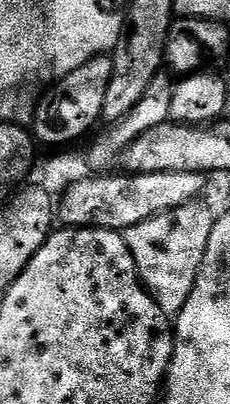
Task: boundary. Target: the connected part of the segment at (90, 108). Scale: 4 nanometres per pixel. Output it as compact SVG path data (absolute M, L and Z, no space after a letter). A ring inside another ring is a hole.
M102 54L93 60L88 60L79 70L67 74L62 80L58 80L38 99L35 107L32 109L33 128L31 132L38 141L45 144L61 144L57 146L69 146L72 140L77 140L93 123L102 119L104 99L107 95L108 82L112 79L113 62L108 55Z

